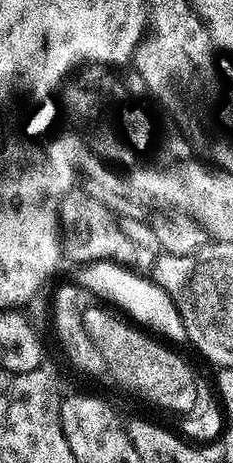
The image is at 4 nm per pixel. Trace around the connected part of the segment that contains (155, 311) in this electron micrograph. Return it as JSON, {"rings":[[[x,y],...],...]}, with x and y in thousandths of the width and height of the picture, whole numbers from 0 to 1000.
{"rings":[[[412,562],[365,572],[326,572],[305,596],[309,611],[365,620],[403,641],[459,648],[524,676],[536,676],[584,702],[665,719],[678,728],[755,743],[798,737],[798,708],[730,639],[661,607],[571,587],[549,572],[502,570],[476,562]]]}

